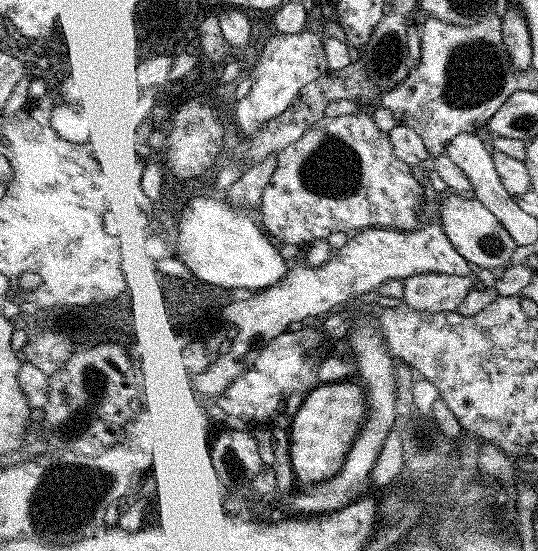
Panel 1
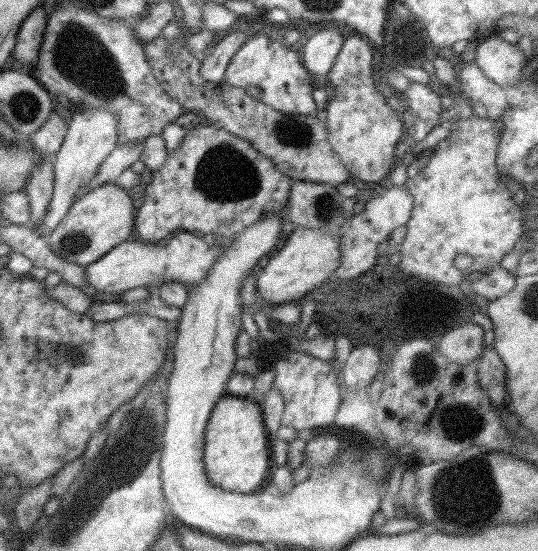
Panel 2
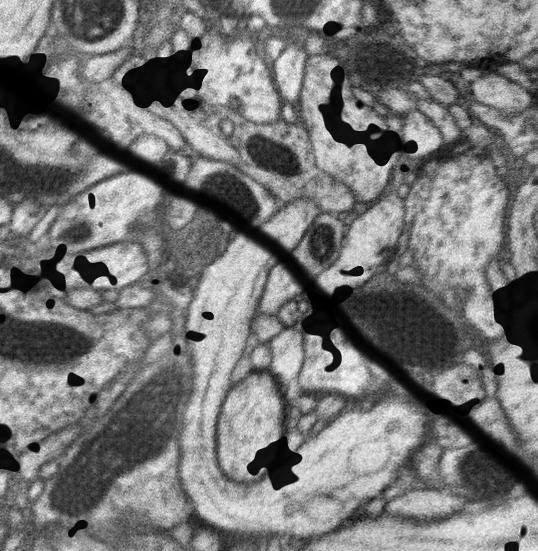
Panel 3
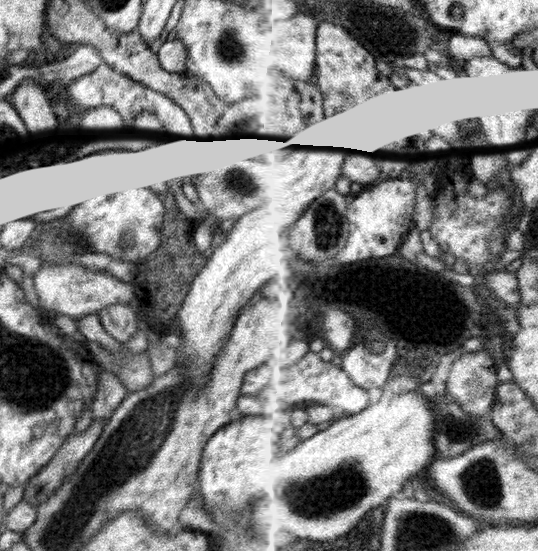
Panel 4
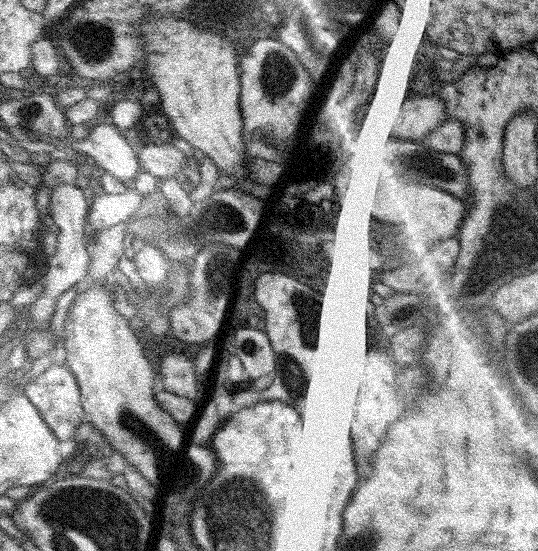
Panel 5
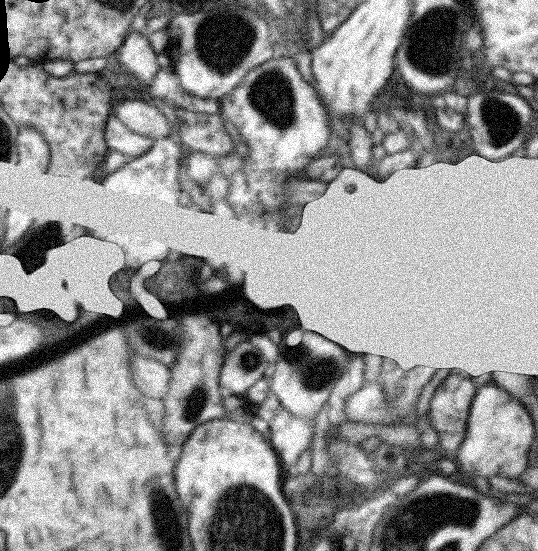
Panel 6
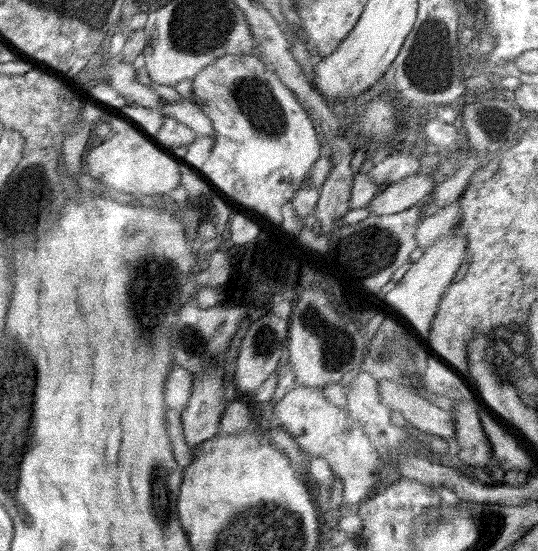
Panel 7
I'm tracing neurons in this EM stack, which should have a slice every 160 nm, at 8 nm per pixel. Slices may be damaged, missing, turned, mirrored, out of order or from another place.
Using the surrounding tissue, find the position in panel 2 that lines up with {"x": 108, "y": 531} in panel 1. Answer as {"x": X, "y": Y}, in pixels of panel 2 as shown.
{"x": 416, "y": 540}

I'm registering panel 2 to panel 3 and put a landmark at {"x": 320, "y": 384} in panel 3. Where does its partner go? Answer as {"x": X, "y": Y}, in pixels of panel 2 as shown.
{"x": 306, "y": 416}

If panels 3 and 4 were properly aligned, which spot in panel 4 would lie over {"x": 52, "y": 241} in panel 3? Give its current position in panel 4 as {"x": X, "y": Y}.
{"x": 52, "y": 250}

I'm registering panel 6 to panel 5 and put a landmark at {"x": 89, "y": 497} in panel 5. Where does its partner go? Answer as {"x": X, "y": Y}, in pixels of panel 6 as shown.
{"x": 423, "y": 503}

